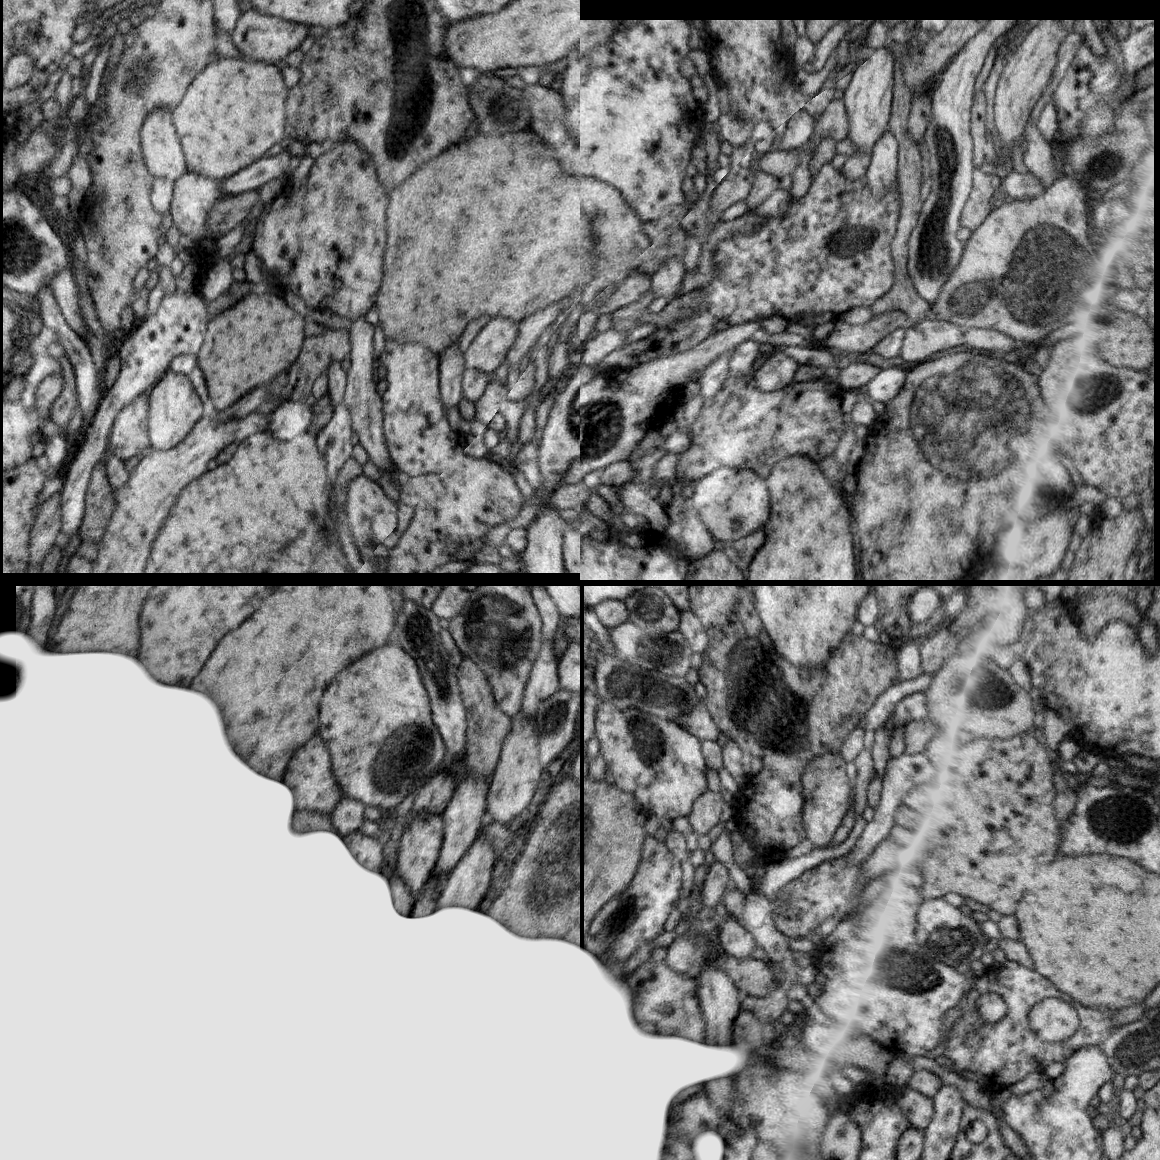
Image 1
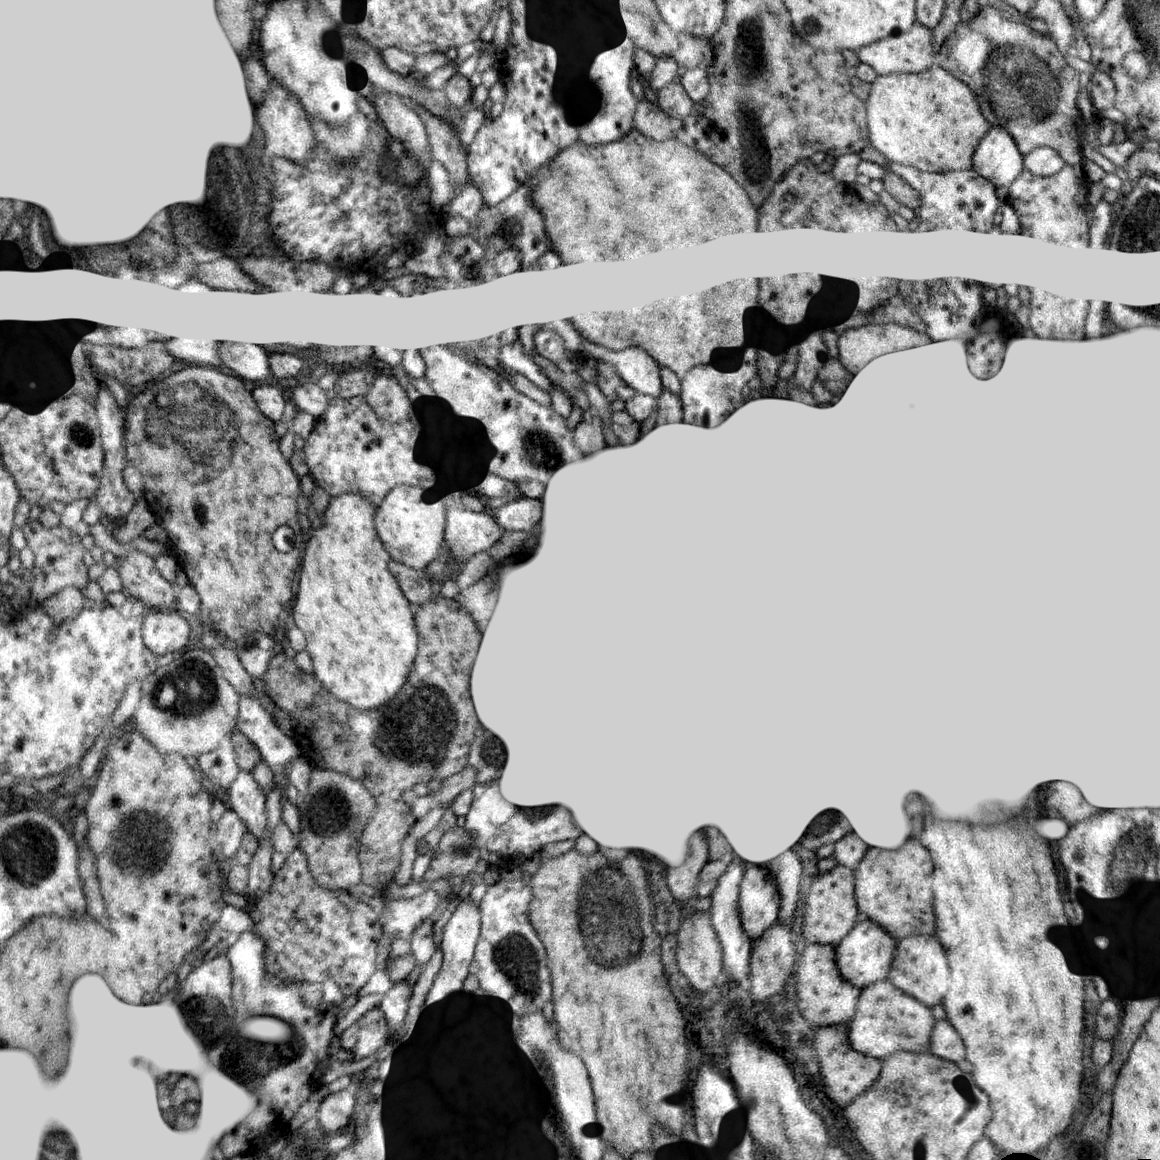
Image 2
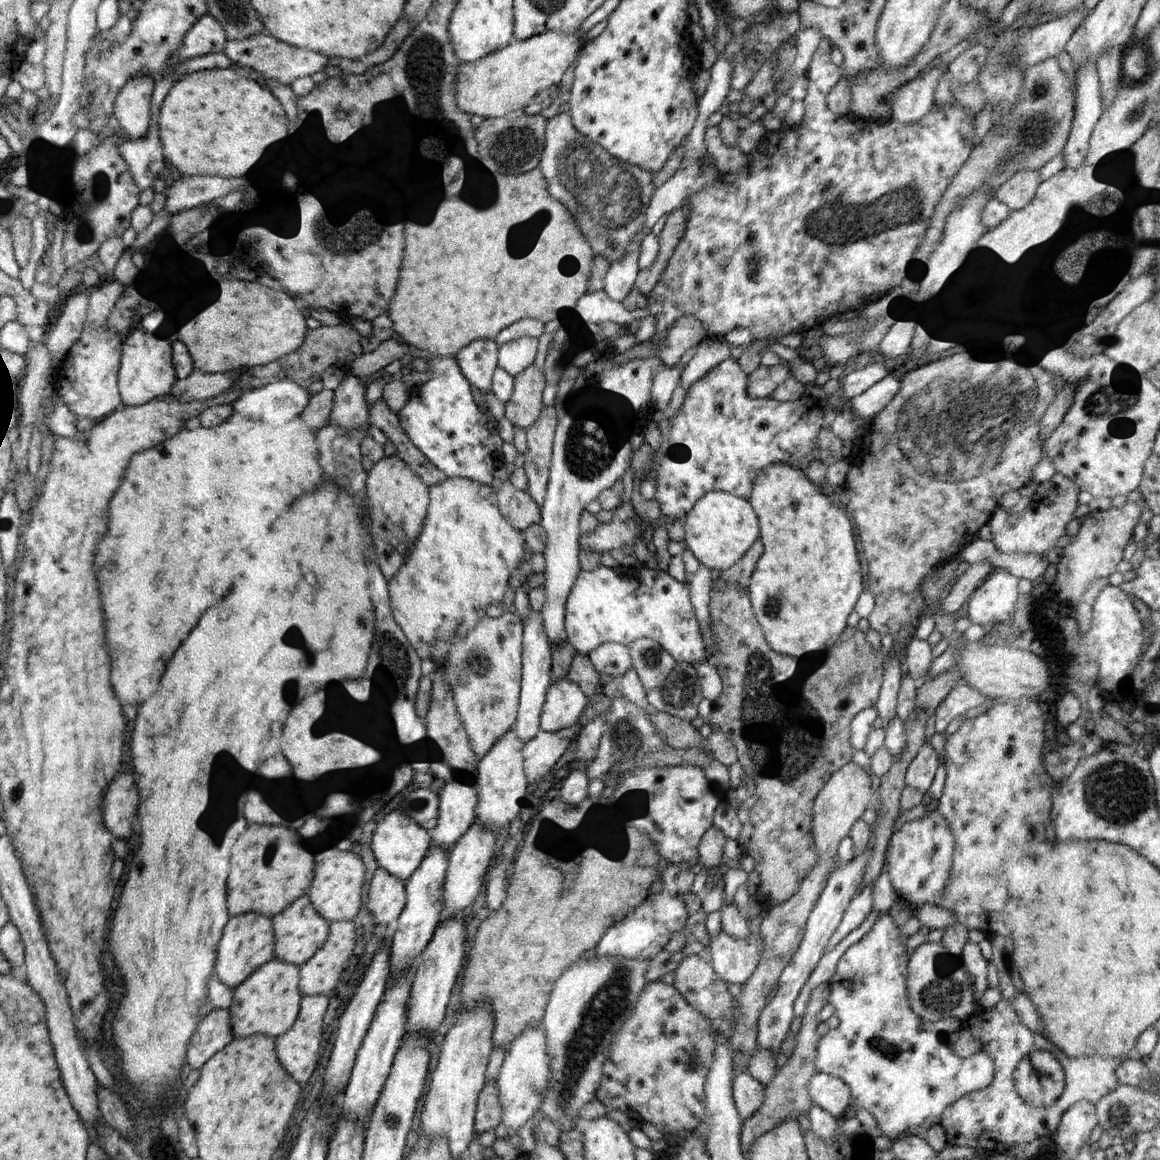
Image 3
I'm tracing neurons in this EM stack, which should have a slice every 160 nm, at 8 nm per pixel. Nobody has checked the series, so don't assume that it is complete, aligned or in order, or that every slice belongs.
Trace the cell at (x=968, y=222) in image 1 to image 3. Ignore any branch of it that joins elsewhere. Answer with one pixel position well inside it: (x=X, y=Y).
(x=1018, y=191)

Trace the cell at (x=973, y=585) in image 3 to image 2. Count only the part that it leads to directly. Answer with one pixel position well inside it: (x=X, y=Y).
(x=234, y=673)

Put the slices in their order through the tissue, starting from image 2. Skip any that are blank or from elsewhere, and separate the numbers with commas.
2, 1, 3

